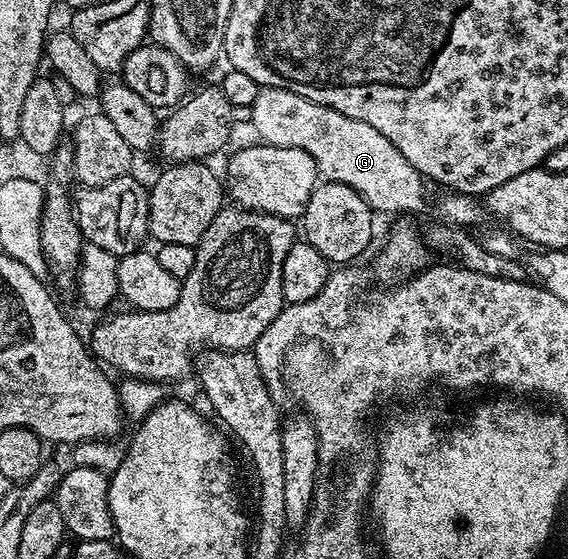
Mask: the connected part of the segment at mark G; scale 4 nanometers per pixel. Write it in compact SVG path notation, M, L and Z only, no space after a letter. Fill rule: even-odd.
M260 88L257 99L249 110L251 121L259 132L260 142L277 147L297 147L301 151L309 151L319 168L320 178L337 183L345 183L345 187L353 187L367 202L376 214L395 213L394 215L414 215L423 205L423 185L425 179L381 131L369 127L369 123L361 123L361 119L349 119L349 115L341 115L341 111L333 111L333 107L325 107L321 103L313 103L301 95L288 89Z

